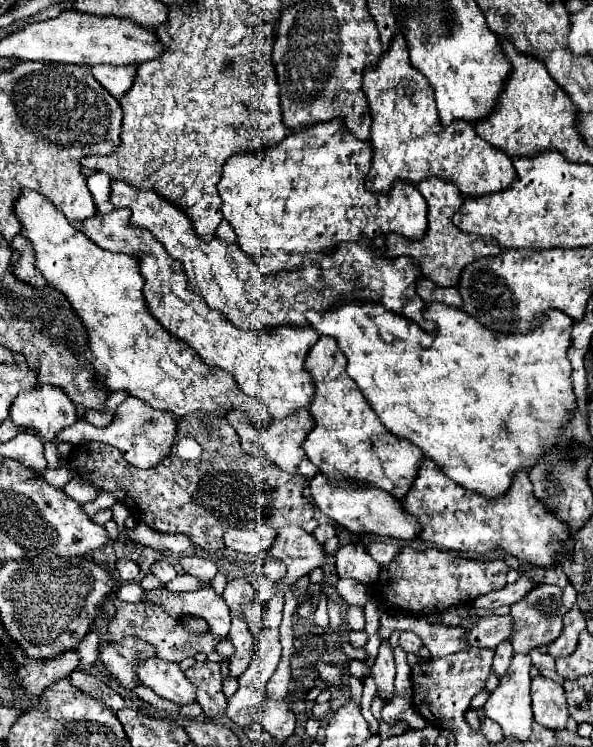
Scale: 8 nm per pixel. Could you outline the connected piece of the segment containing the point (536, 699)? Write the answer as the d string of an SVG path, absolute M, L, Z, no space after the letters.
M537 675L531 679L531 697L533 717L539 725L547 729L565 729L569 713L565 703L565 691L559 683Z

